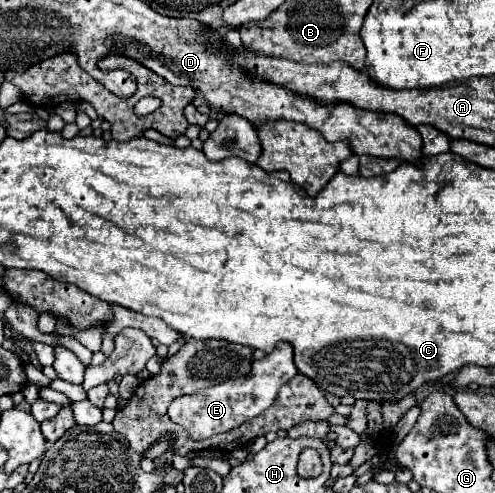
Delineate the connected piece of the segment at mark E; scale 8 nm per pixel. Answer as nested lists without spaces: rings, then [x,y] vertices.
[[[280,343],[274,349],[274,353],[268,353],[264,359],[252,363],[250,375],[224,381],[196,395],[182,395],[170,403],[168,415],[174,423],[182,425],[194,441],[202,441],[212,435],[226,433],[234,427],[240,427],[242,423],[260,415],[276,401],[280,387],[288,383],[296,373],[298,369],[294,365],[294,349],[290,347],[290,343]]]

